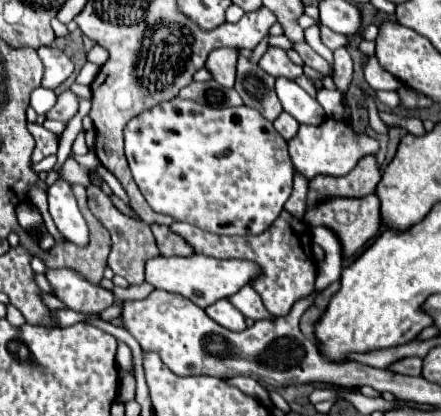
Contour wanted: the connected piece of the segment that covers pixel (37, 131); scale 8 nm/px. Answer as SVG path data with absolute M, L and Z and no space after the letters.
M27 123L29 133L33 135L33 139L37 141L37 147L31 155L31 163L39 163L43 157L47 155L55 155L57 153L57 135L47 131L45 127L37 125L37 123Z

